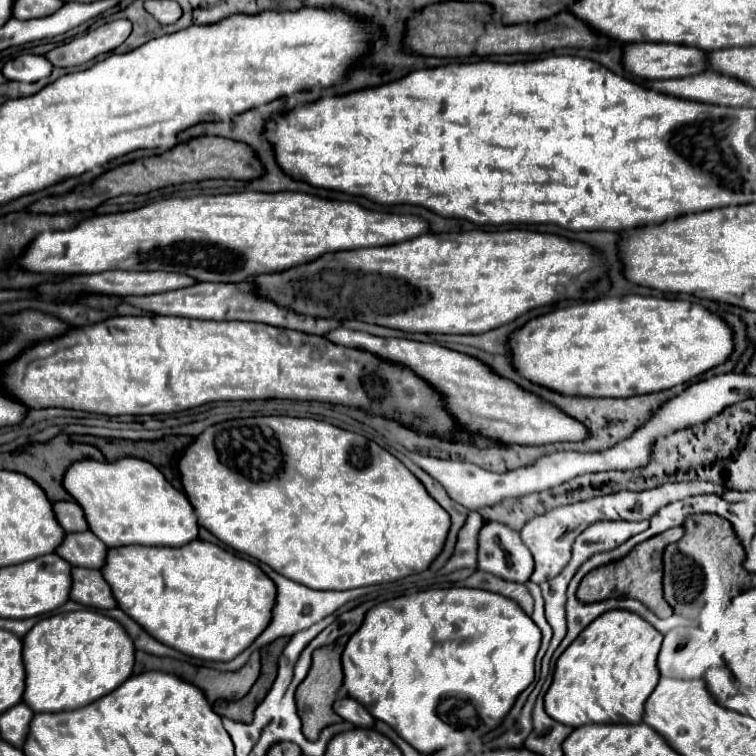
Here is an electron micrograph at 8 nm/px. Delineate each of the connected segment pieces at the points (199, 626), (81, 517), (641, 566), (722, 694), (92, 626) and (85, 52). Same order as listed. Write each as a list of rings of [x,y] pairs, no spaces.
[[[193,540],[181,548],[111,548],[101,572],[113,586],[111,590],[115,594],[115,600],[125,614],[141,624],[155,640],[193,658],[229,662],[247,650],[273,620],[275,582],[263,574],[257,564],[239,558],[233,552],[227,552],[225,548],[211,542]]]
[[[55,502],[55,514],[59,518],[59,524],[67,532],[85,532],[89,530],[87,518],[83,508],[77,502]]]
[[[671,528],[661,532],[659,536],[653,536],[647,542],[641,542],[639,546],[635,546],[625,558],[611,562],[607,566],[595,568],[591,570],[579,584],[577,590],[577,598],[583,604],[591,604],[591,602],[603,602],[609,598],[635,598],[639,602],[643,602],[657,618],[667,618],[673,614],[671,606],[667,606],[665,598],[663,598],[663,588],[661,588],[661,576],[663,576],[663,550],[667,544],[677,542],[683,536],[683,528]]]
[[[725,666],[723,668],[709,668],[703,678],[705,678],[707,690],[723,708],[729,708],[729,710],[735,710],[741,714],[747,712],[747,706],[745,706],[747,702],[739,694],[729,668],[725,668]]]
[[[77,610],[43,618],[23,638],[23,660],[27,672],[23,702],[31,706],[33,712],[59,712],[87,706],[113,692],[131,676],[133,656],[135,648],[129,634],[119,622],[109,616],[103,616],[93,610]]]
[[[115,20],[109,24],[99,26],[97,30],[69,42],[63,44],[51,52],[45,54],[45,58],[59,68],[67,68],[67,66],[79,66],[85,64],[87,60],[93,60],[99,54],[111,52],[117,46],[121,46],[129,34],[133,30],[133,24],[129,20]]]

